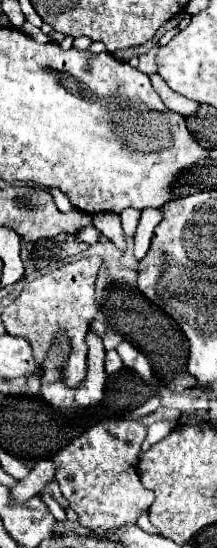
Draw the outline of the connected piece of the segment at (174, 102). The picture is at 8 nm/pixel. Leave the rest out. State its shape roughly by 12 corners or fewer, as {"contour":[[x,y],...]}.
{"contour":[[152,74],[154,90],[166,104],[166,108],[192,116],[196,114],[198,102],[176,94],[162,80]]}

